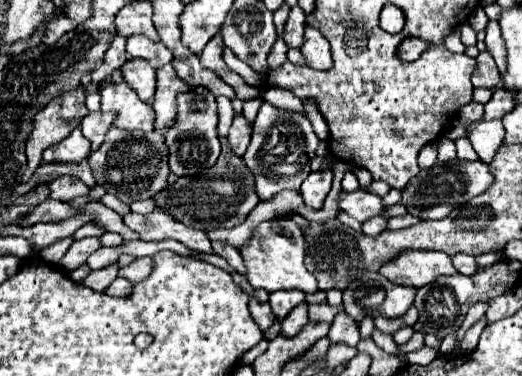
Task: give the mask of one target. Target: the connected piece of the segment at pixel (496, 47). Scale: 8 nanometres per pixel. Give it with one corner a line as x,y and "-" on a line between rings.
488,22
488,26
486,26
486,46
488,46
488,52
494,56
498,70
502,74
506,74
506,46
504,46
498,22

